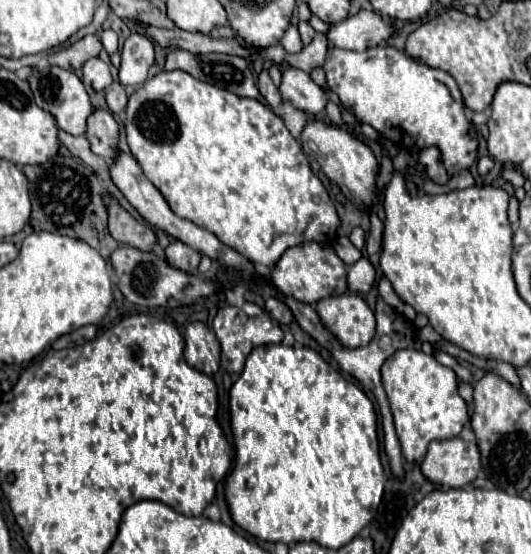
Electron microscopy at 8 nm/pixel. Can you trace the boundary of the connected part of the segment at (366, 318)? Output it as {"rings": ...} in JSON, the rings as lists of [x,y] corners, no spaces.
{"rings":[[[344,293],[320,299],[316,303],[316,313],[320,315],[322,325],[336,335],[344,347],[364,347],[374,337],[374,313],[360,295]]]}

